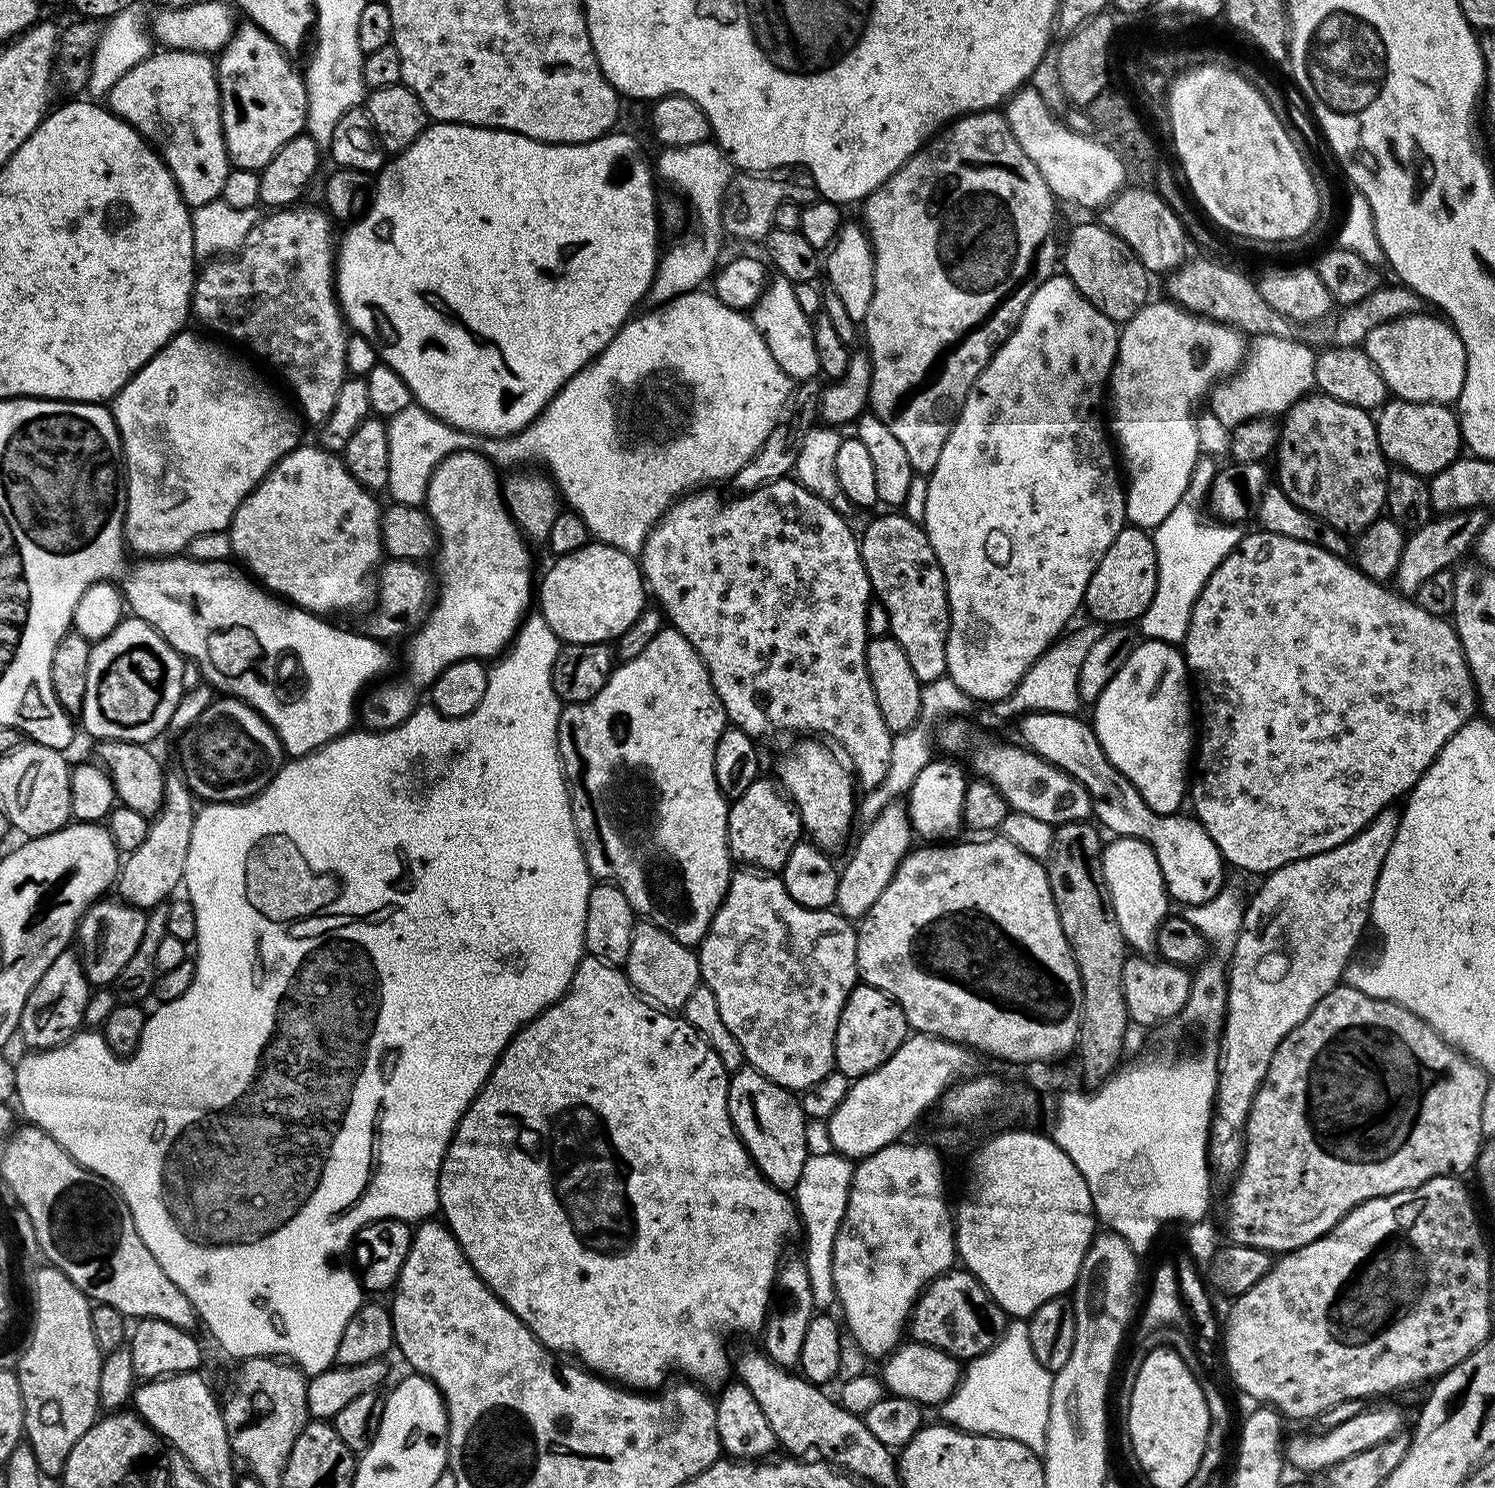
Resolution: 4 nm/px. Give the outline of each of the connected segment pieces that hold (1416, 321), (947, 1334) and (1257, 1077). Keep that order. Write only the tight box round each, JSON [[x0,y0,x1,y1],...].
[[1362,315,1468,405],[910,1270,1006,1362],[1208,840,1374,1179]]

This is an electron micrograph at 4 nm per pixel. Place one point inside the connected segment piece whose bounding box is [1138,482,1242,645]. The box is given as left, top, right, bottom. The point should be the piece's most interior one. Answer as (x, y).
(1188, 549)

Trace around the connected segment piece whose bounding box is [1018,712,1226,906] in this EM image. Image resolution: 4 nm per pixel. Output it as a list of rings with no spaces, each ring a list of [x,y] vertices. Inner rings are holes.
[[[1029,712],[1019,717],[1018,720],[1020,724],[1019,743],[1035,756],[1042,757],[1054,767],[1063,770],[1066,775],[1072,776],[1088,791],[1092,799],[1092,816],[1097,825],[1104,826],[1108,820],[1108,828],[1112,831],[1113,837],[1135,836],[1151,844],[1152,853],[1156,856],[1160,872],[1164,876],[1164,887],[1173,901],[1185,900],[1188,904],[1203,906],[1206,901],[1217,899],[1225,887],[1226,861],[1221,856],[1218,846],[1214,846],[1212,839],[1204,834],[1204,827],[1200,825],[1199,820],[1191,815],[1184,816],[1185,814],[1159,816],[1157,812],[1150,810],[1142,794],[1138,794],[1136,787],[1106,758],[1096,737],[1095,727],[1089,721],[1087,724],[1086,721],[1079,720],[1080,718],[1079,715],[1067,712]]]

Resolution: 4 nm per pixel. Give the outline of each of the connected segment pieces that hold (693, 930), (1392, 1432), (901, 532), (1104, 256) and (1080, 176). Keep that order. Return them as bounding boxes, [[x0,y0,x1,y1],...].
[[558,626,734,946],[1286,1407,1404,1472],[859,510,948,685],[1062,222,1150,326],[1002,87,1126,209]]

